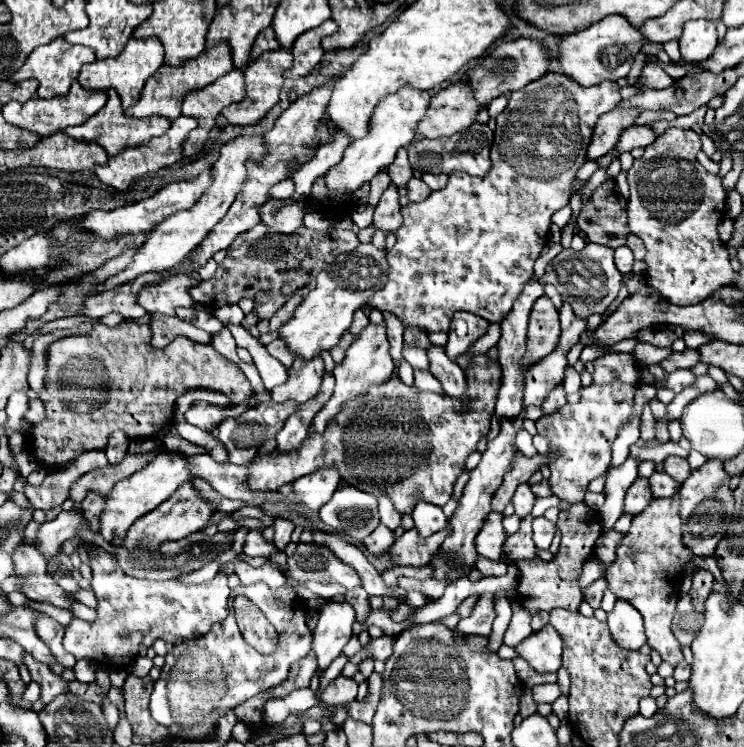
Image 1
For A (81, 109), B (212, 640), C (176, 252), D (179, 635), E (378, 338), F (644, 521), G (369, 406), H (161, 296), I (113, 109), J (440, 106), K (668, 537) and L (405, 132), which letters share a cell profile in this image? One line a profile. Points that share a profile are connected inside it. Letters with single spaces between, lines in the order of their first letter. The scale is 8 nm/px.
A
B
C
D
E
F K
G
H
I
J
L

